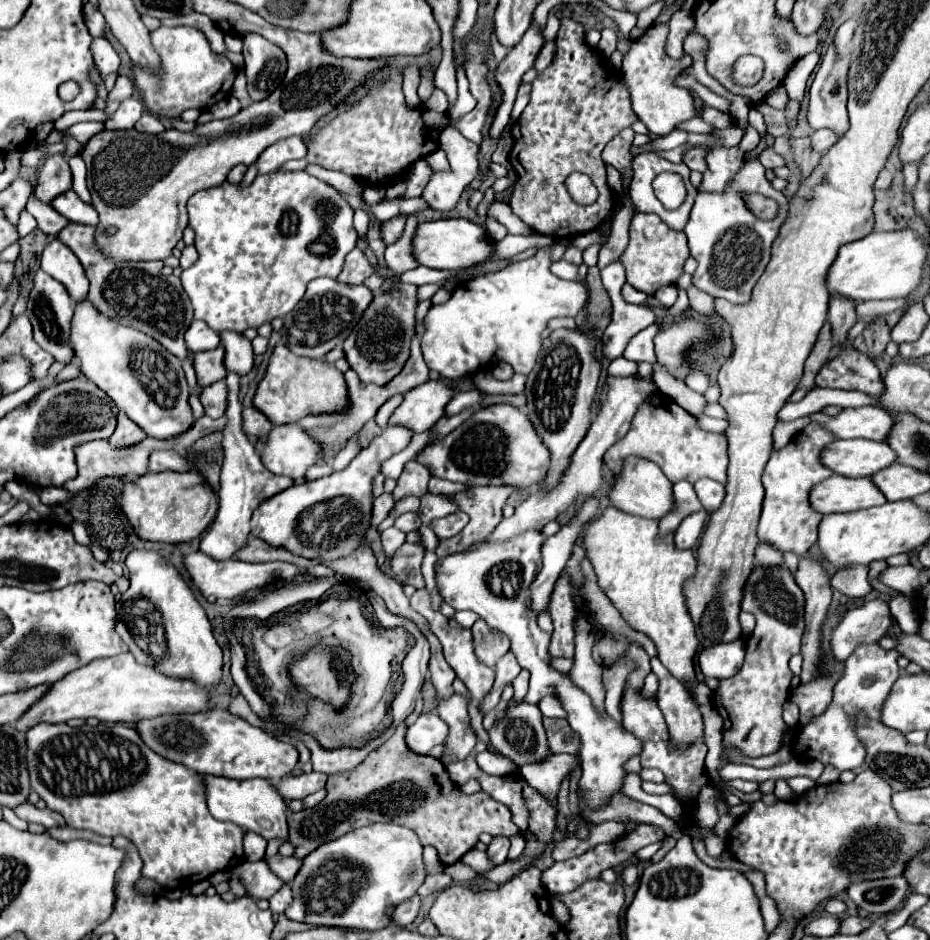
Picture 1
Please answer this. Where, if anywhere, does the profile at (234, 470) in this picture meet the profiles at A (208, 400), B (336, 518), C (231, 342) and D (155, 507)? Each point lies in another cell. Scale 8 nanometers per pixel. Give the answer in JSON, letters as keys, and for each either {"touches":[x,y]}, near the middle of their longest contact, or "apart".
{"A":{"touches":[227,396]},"B":{"touches":[263,501]},"C":{"touches":[236,373]},"D":{"touches":[213,519]}}

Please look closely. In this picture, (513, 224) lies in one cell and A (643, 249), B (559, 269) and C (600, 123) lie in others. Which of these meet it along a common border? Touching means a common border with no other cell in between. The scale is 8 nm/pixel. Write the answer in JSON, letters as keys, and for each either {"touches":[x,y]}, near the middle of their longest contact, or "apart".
{"A":"apart","B":"apart","C":{"touches":[519,218]}}

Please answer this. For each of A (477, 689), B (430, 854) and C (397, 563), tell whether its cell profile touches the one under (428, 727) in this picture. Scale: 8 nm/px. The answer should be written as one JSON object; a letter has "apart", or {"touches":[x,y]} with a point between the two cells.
{"A":"apart","B":"apart","C":"apart"}

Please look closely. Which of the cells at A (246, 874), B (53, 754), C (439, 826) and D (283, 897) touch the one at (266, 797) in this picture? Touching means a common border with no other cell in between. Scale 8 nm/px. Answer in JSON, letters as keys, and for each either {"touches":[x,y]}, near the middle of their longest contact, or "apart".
{"A":"apart","B":{"touches":[209,809]},"C":{"touches":[287,824]},"D":"apart"}

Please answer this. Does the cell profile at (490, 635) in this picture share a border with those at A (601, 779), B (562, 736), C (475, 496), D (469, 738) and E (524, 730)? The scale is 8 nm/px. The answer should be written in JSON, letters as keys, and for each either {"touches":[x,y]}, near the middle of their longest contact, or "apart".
{"A":{"touches":[499,630]},"B":"apart","C":"apart","D":"apart","E":"apart"}

